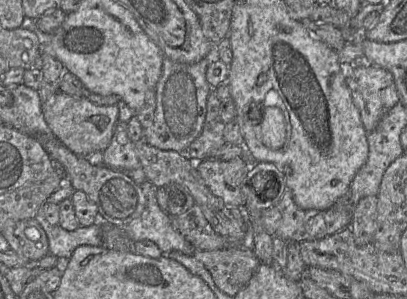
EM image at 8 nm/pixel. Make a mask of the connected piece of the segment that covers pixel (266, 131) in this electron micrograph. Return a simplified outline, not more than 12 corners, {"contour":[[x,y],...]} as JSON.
{"contour":[[276,106],[261,108],[258,132],[272,150],[286,143],[287,125]]}

